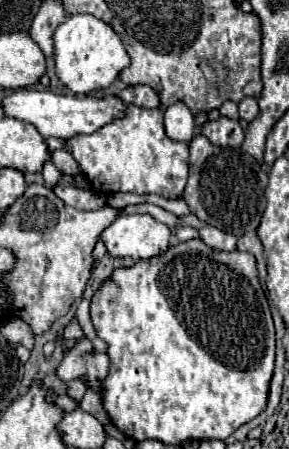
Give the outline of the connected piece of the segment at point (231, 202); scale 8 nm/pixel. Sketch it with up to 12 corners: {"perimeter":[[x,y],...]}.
{"perimeter":[[202,133],[182,193],[198,219],[256,231],[268,173]]}

